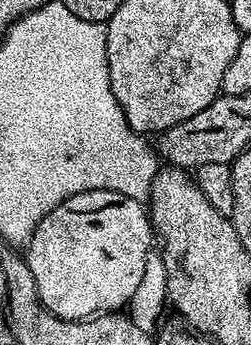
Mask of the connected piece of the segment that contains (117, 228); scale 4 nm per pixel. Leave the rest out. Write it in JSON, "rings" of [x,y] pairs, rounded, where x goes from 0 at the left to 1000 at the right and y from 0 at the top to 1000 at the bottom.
{"rings":[[[359,551],[259,580],[147,649],[100,716],[108,774],[139,814],[155,884],[263,933],[327,933],[402,910],[486,901],[518,878],[530,846],[546,846],[562,800],[578,800],[586,751],[606,733],[602,701],[610,713],[610,658],[574,588],[514,580],[514,568],[446,551]]]}

